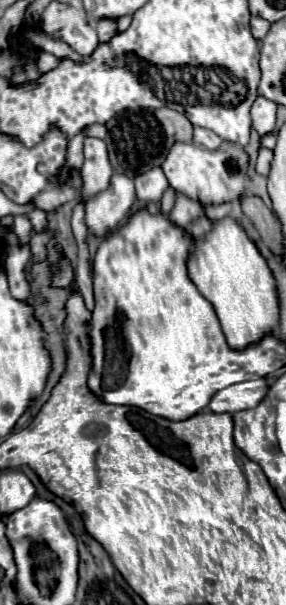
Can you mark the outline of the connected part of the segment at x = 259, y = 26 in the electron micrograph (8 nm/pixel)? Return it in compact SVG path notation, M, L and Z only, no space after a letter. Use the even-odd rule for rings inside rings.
M252 16L250 26L252 26L252 36L256 40L262 40L268 34L268 30L270 30L270 22L264 20L264 18L258 18L258 16Z

